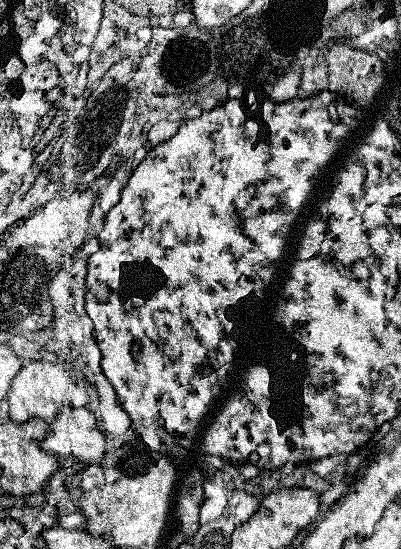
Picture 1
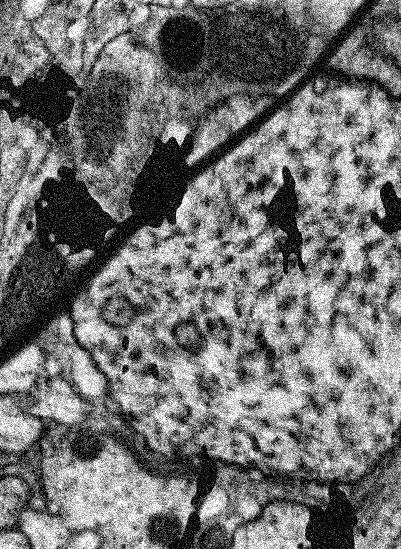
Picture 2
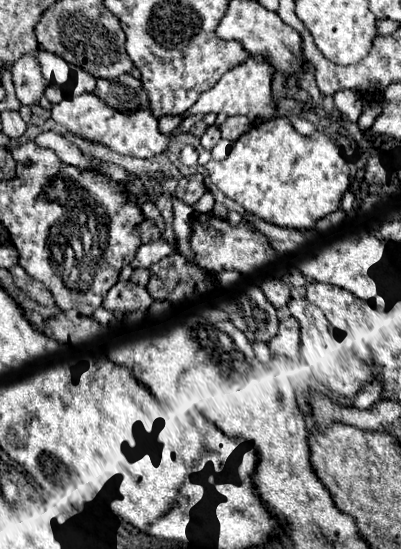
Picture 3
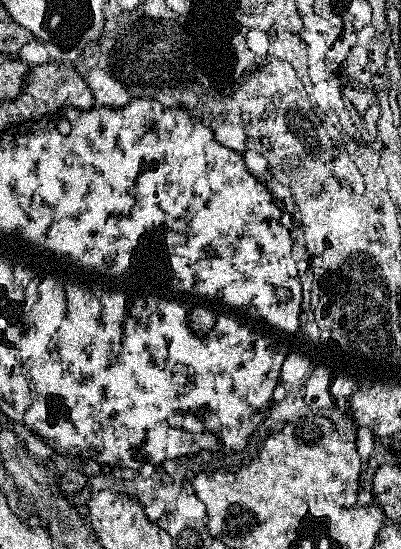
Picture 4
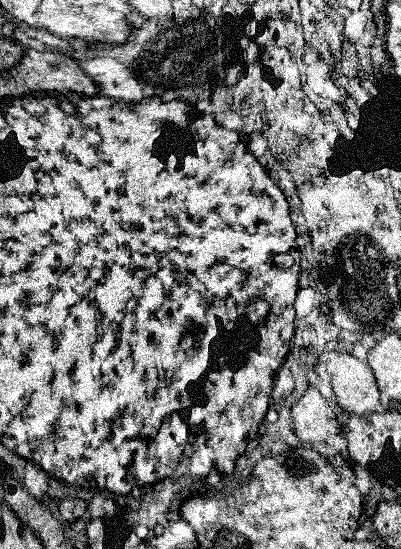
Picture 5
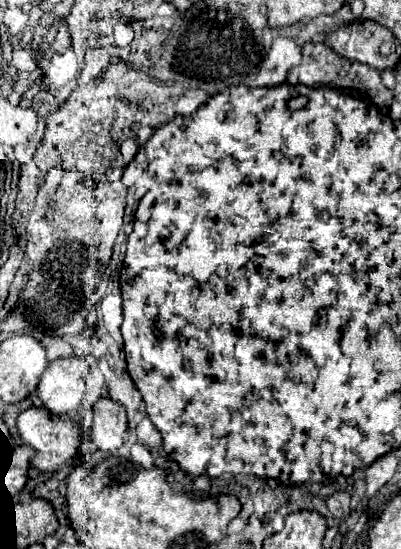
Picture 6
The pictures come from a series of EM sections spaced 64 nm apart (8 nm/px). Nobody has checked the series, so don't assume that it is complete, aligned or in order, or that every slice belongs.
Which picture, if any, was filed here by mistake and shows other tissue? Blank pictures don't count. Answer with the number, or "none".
3

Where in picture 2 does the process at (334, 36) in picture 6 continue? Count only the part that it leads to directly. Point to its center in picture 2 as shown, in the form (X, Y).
(399, 39)

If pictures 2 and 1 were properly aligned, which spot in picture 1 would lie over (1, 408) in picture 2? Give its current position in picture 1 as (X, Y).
(17, 441)

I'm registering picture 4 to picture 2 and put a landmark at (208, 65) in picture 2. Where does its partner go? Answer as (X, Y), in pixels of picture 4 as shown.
(194, 75)

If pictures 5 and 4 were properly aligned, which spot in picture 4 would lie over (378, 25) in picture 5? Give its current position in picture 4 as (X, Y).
(389, 38)

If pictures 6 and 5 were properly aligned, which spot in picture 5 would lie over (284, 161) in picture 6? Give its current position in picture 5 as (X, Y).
(94, 172)

